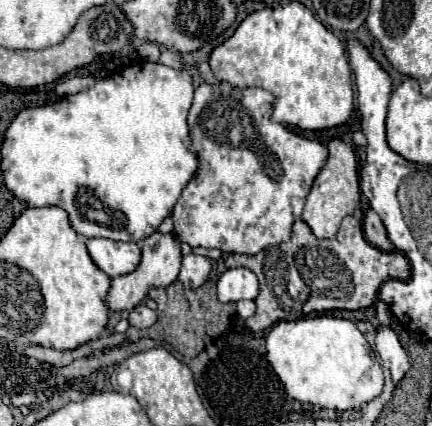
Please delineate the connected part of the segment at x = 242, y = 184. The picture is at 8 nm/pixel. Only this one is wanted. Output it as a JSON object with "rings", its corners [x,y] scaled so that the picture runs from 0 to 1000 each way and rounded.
{"rings":[[[468,195],[454,209],[435,293],[444,354],[463,364],[463,392],[398,495],[403,552],[440,580],[491,580],[514,585],[519,594],[593,599],[625,575],[648,575],[671,561],[676,523],[699,505],[708,458],[759,373],[759,345],[745,331],[708,326],[657,293],[634,289],[625,279],[630,246],[634,223],[602,204],[551,209],[532,195]]]}

